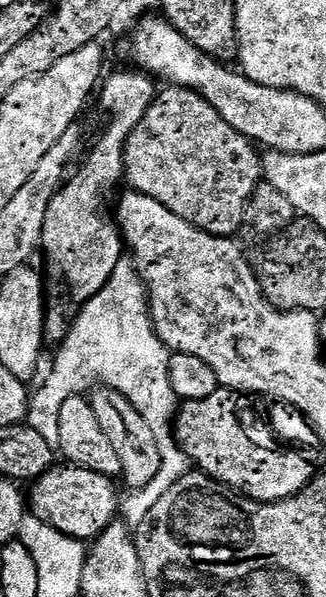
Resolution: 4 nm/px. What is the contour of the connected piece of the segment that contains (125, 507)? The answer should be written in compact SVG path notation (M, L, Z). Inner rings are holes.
M123 257L120 265L116 265L116 273L108 277L108 285L96 293L86 303L81 304L80 310L73 318L70 324L70 331L66 334L66 340L57 348L58 356L54 359L54 368L50 371L50 376L46 380L43 378L37 384L36 390L30 397L30 414L28 416L28 425L48 441L55 449L60 445L60 409L64 406L64 401L73 395L85 396L91 389L100 387L111 387L116 389L132 405L136 405L136 413L148 421L152 433L156 437L156 445L160 449L160 473L152 477L148 485L131 490L130 496L125 496L124 502L120 507L120 515L126 526L130 529L137 529L144 525L148 513L152 513L152 507L176 481L180 481L184 476L190 474L192 464L190 458L178 448L178 442L174 440L172 424L176 418L176 412L180 406L180 400L174 394L172 381L170 380L170 348L160 341L160 337L154 328L154 318L150 314L150 296L146 294L146 284L138 275L138 269L129 258Z

